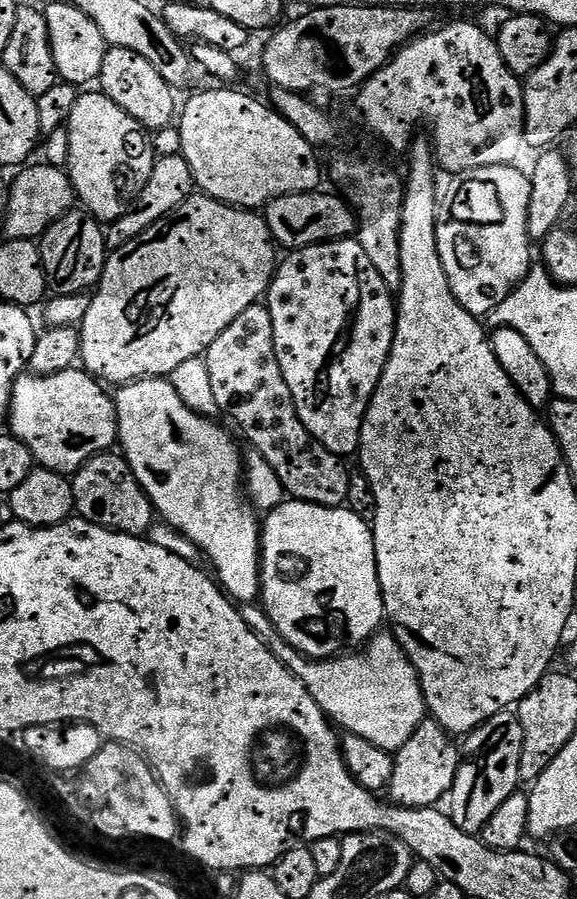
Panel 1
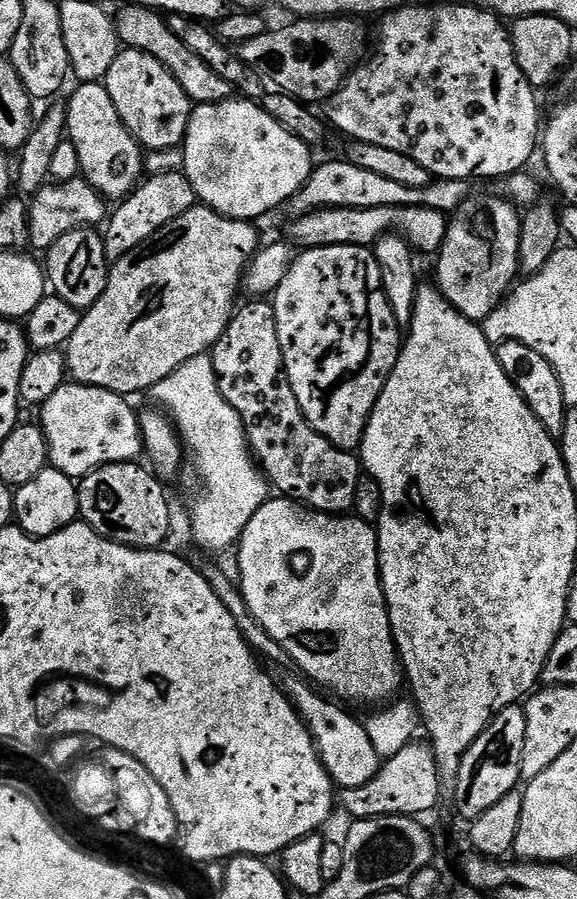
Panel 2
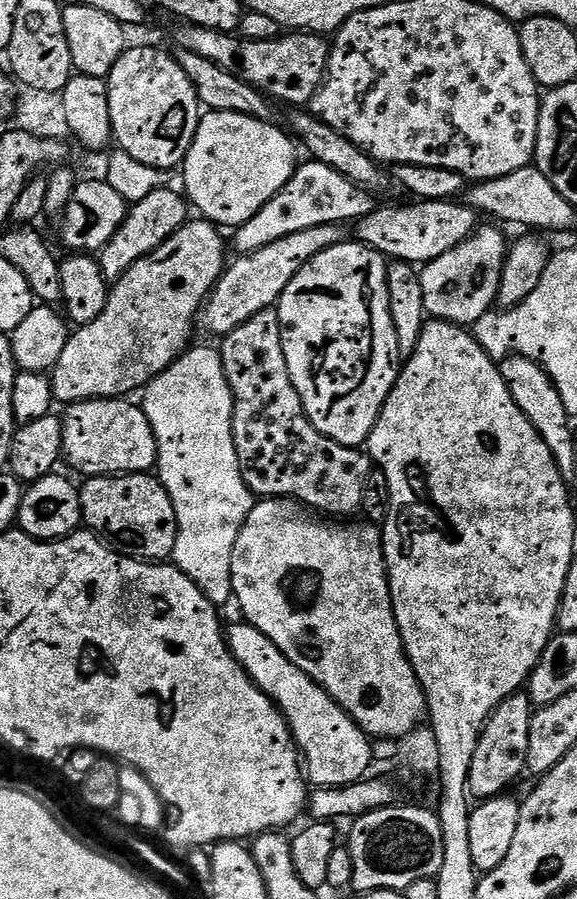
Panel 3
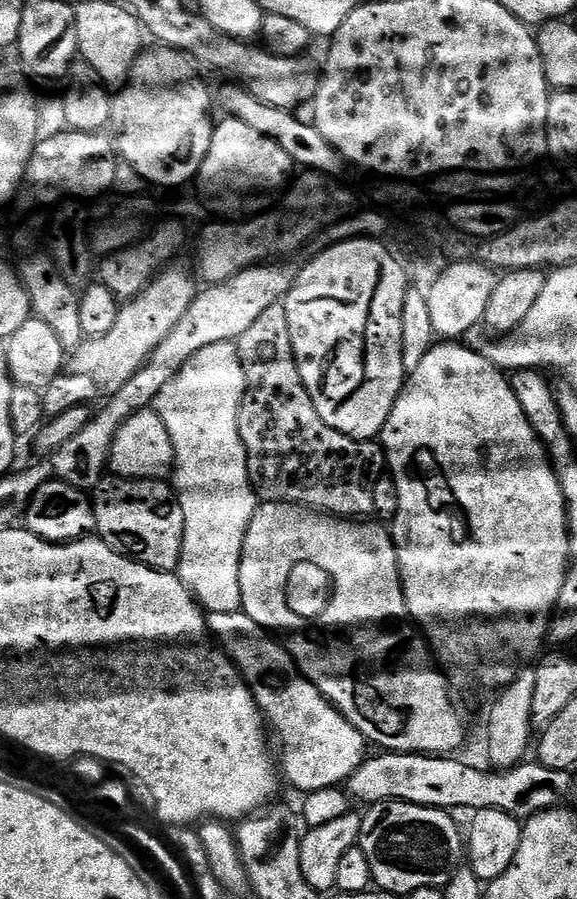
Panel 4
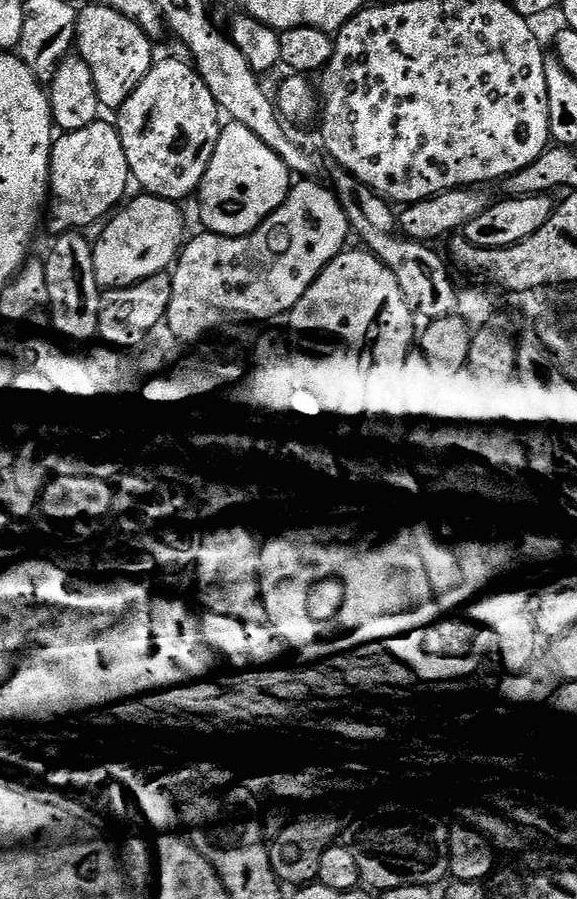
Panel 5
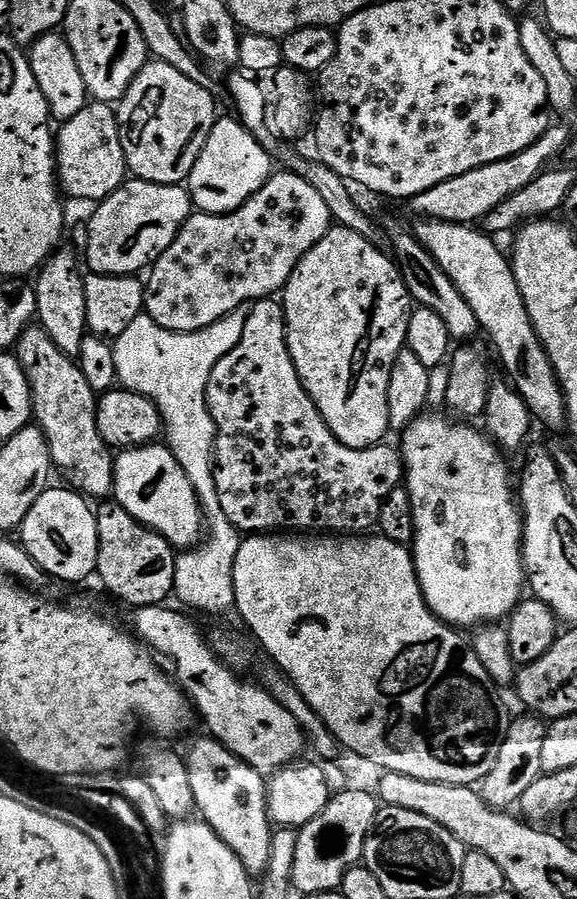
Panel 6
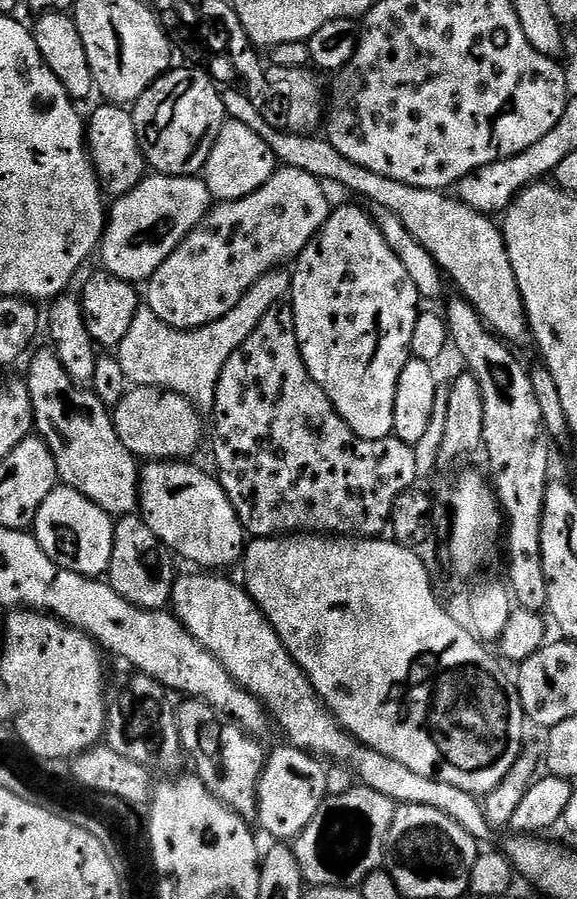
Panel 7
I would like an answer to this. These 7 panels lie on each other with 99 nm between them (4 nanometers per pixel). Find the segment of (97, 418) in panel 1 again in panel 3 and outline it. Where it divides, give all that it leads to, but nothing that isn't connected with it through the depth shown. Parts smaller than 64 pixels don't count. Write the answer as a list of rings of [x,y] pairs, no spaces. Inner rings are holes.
[[[113,398],[111,400],[82,400],[79,404],[71,405],[67,409],[68,417],[63,417],[64,425],[64,451],[62,453],[65,461],[69,460],[78,471],[81,472],[81,477],[91,478],[94,476],[115,476],[117,474],[148,474],[155,469],[156,466],[156,439],[154,438],[154,430],[150,426],[150,422],[146,418],[143,407],[139,403],[131,404],[131,399],[128,398]]]

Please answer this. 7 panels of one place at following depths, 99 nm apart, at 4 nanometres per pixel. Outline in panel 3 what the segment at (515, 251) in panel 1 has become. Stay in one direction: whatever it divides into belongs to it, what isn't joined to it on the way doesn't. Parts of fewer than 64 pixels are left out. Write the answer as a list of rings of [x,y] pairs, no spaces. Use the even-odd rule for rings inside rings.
[[[477,227],[466,242],[419,269],[424,311],[429,317],[446,320],[449,324],[471,326],[497,303],[510,244],[504,241],[499,232],[501,229],[496,228]]]

